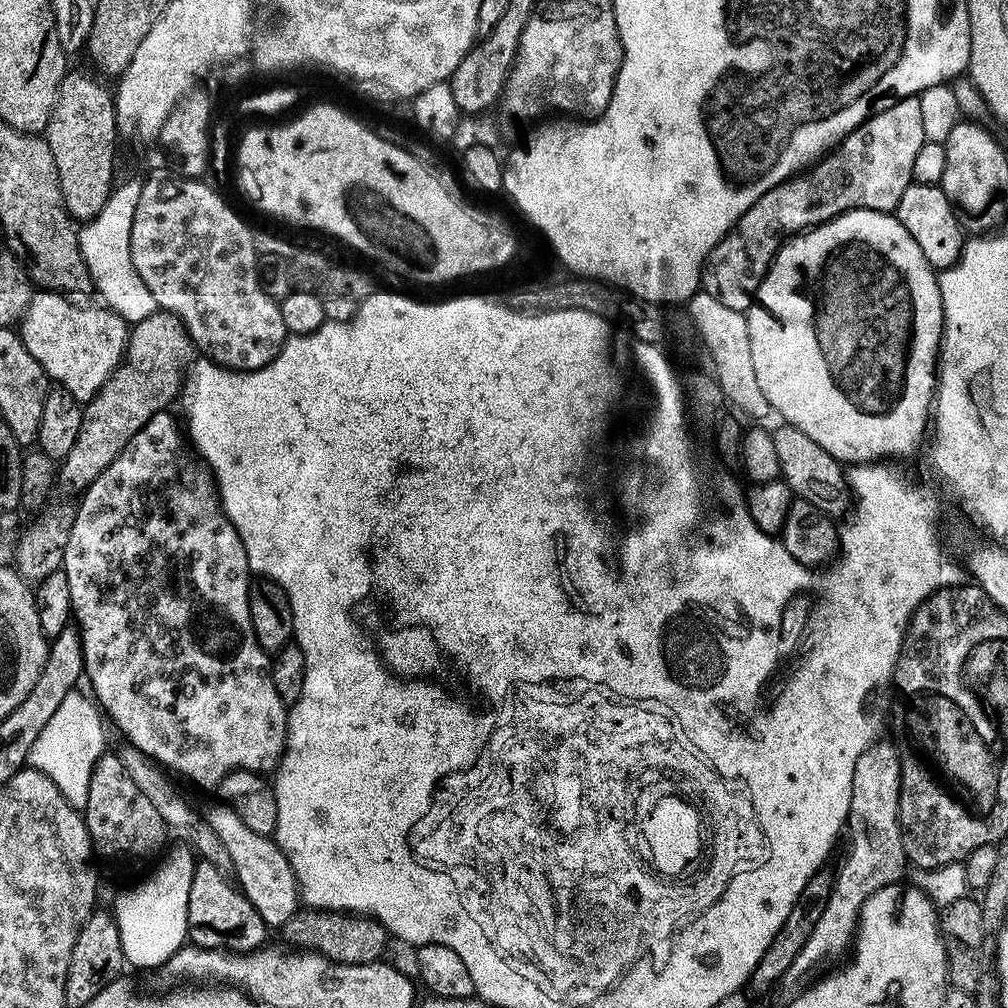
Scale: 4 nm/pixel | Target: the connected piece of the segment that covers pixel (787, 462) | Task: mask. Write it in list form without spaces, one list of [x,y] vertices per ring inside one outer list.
[[[783,422],[777,425],[777,428],[771,429],[772,445],[778,458],[780,476],[788,483],[793,497],[813,501],[825,514],[842,511],[844,504],[840,500],[849,499],[850,492],[846,487],[846,472],[841,461],[826,454],[826,450],[822,450],[822,446],[818,446],[818,442],[810,438],[810,434],[802,434],[798,426]]]

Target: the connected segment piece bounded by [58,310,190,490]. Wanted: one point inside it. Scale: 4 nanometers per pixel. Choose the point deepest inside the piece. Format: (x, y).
(150, 375)

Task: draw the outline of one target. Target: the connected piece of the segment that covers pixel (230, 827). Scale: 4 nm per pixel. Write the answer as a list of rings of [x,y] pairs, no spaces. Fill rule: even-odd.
[[[220,802],[217,808],[206,812],[206,819],[214,834],[218,834],[222,846],[226,846],[230,853],[231,875],[240,891],[244,893],[244,897],[250,902],[250,906],[258,910],[269,929],[283,928],[302,904],[300,890],[296,887],[296,875],[286,854],[282,854],[272,836],[254,834],[254,830],[250,830],[246,822],[242,822],[242,818],[238,818],[238,814],[227,803]]]

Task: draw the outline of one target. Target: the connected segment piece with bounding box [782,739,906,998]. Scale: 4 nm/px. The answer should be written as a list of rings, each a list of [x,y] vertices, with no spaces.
[[[891,739],[882,740],[872,743],[856,763],[854,778],[852,779],[850,810],[846,817],[848,849],[844,852],[844,861],[841,862],[840,869],[835,869],[830,896],[818,922],[814,922],[814,930],[810,930],[810,938],[806,938],[802,950],[798,950],[798,958],[794,958],[794,962],[790,962],[790,970],[786,970],[782,979],[785,997],[792,998],[803,992],[825,971],[824,964],[833,963],[832,965],[835,965],[837,963],[835,960],[847,948],[849,951],[853,947],[856,926],[860,922],[860,911],[866,898],[870,898],[870,894],[882,890],[882,886],[890,886],[903,877],[900,875],[903,874],[904,868],[906,869],[906,857],[902,846],[902,832],[900,831],[900,754]]]

